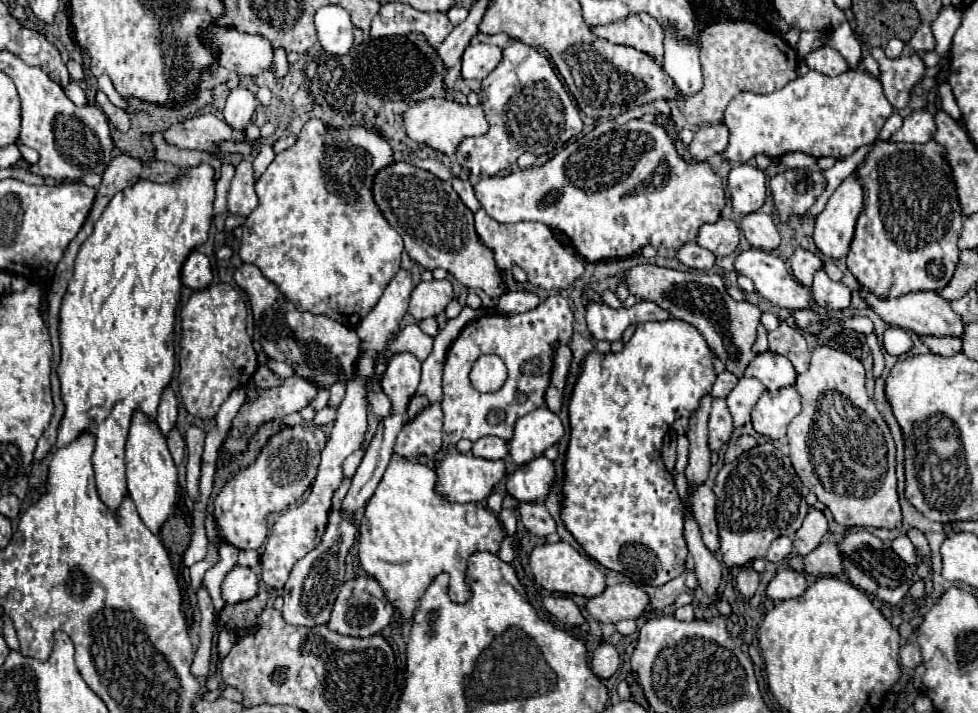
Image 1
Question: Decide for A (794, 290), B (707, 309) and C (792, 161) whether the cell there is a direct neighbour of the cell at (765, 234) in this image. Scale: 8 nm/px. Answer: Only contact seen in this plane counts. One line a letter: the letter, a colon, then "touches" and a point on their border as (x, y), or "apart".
A: touches (761, 248)
B: apart
C: apart

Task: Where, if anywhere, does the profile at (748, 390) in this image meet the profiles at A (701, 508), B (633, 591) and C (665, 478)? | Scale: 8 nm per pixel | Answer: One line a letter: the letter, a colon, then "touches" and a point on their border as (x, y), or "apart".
A: apart
B: apart
C: apart

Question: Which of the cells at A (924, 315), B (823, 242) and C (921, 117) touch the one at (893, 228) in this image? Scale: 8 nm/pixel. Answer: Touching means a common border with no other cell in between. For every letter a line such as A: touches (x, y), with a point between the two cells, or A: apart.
A: touches (898, 295)
B: touches (860, 211)
C: touches (910, 142)

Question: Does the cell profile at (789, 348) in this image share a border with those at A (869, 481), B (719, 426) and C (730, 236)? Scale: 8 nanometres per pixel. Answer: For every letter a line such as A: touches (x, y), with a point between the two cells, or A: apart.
A: touches (809, 362)
B: apart
C: apart

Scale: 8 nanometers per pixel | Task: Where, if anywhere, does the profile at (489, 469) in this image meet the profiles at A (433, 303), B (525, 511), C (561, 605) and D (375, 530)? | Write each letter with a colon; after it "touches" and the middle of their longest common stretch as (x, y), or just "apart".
A: apart
B: apart
C: apart
D: touches (438, 492)

